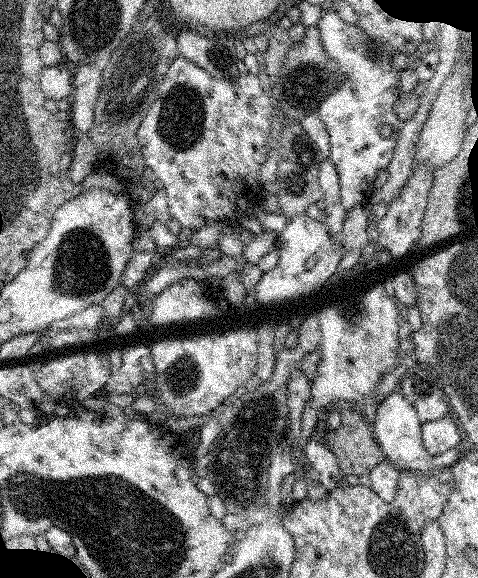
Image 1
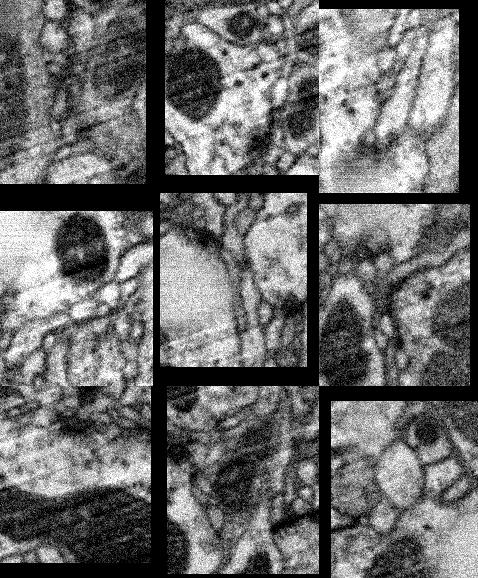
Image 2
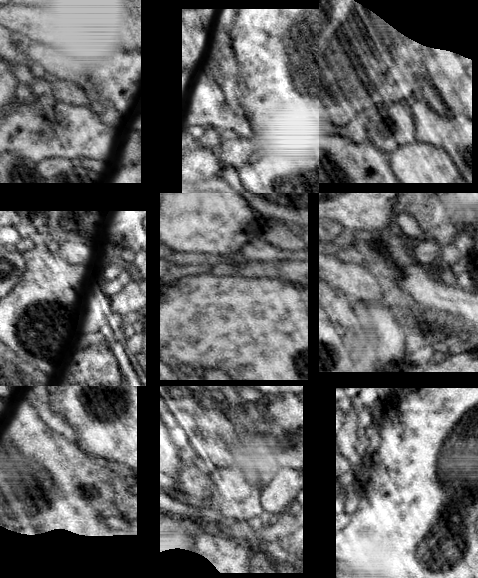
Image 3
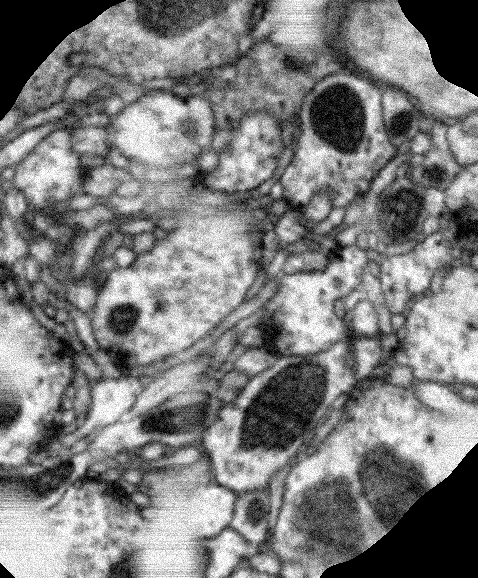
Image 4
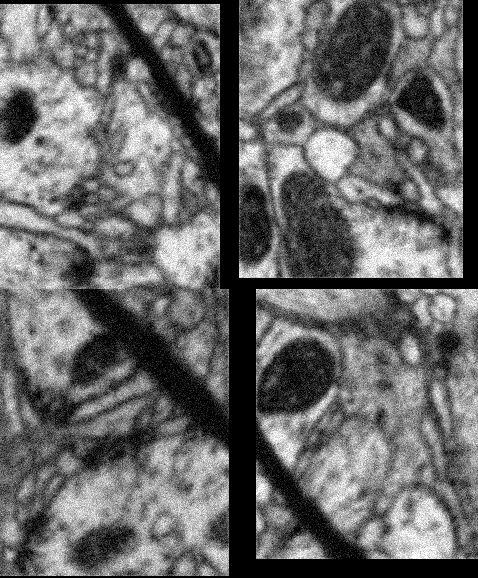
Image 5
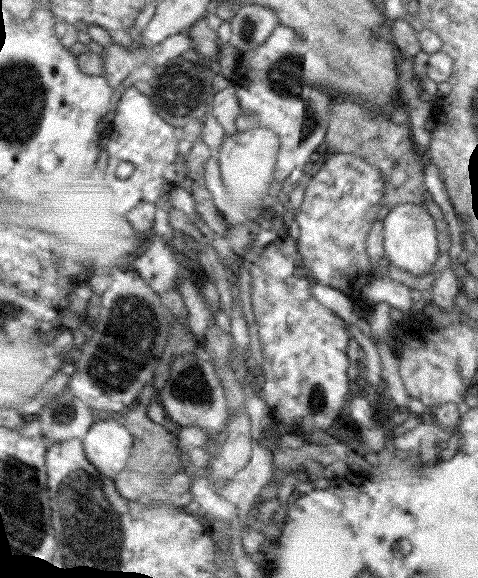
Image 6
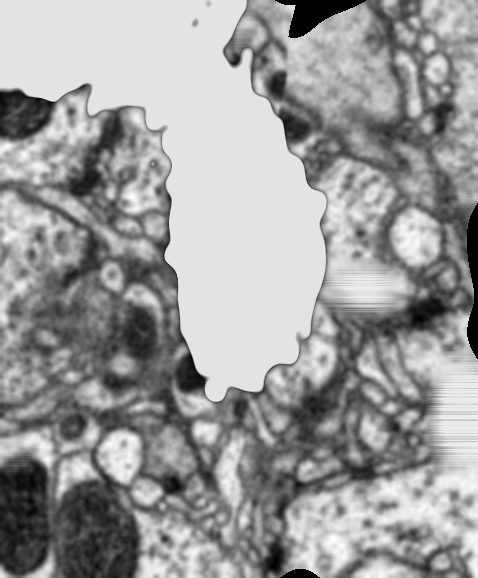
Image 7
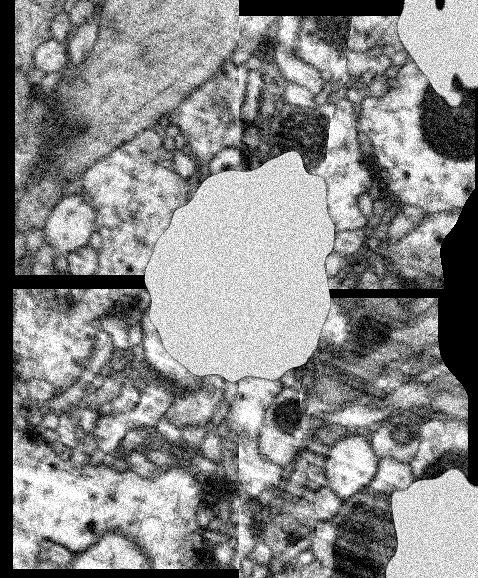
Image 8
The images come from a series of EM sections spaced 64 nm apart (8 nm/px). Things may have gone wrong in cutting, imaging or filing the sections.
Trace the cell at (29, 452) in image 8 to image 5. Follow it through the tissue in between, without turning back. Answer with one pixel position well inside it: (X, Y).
(140, 515)

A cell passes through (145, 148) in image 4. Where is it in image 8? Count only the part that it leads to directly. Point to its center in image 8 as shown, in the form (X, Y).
(72, 224)

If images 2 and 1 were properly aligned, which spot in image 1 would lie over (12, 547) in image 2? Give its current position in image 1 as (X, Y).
(22, 525)

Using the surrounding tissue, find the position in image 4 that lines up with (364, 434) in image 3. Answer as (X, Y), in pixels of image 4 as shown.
(52, 312)

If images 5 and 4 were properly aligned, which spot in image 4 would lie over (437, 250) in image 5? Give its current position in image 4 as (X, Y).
(66, 498)

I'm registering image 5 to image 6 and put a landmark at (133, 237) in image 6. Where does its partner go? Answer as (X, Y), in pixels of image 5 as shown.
(145, 234)

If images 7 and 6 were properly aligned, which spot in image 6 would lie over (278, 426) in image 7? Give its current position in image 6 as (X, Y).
(288, 428)

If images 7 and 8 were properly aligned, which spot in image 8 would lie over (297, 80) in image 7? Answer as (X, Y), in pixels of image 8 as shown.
(196, 59)

